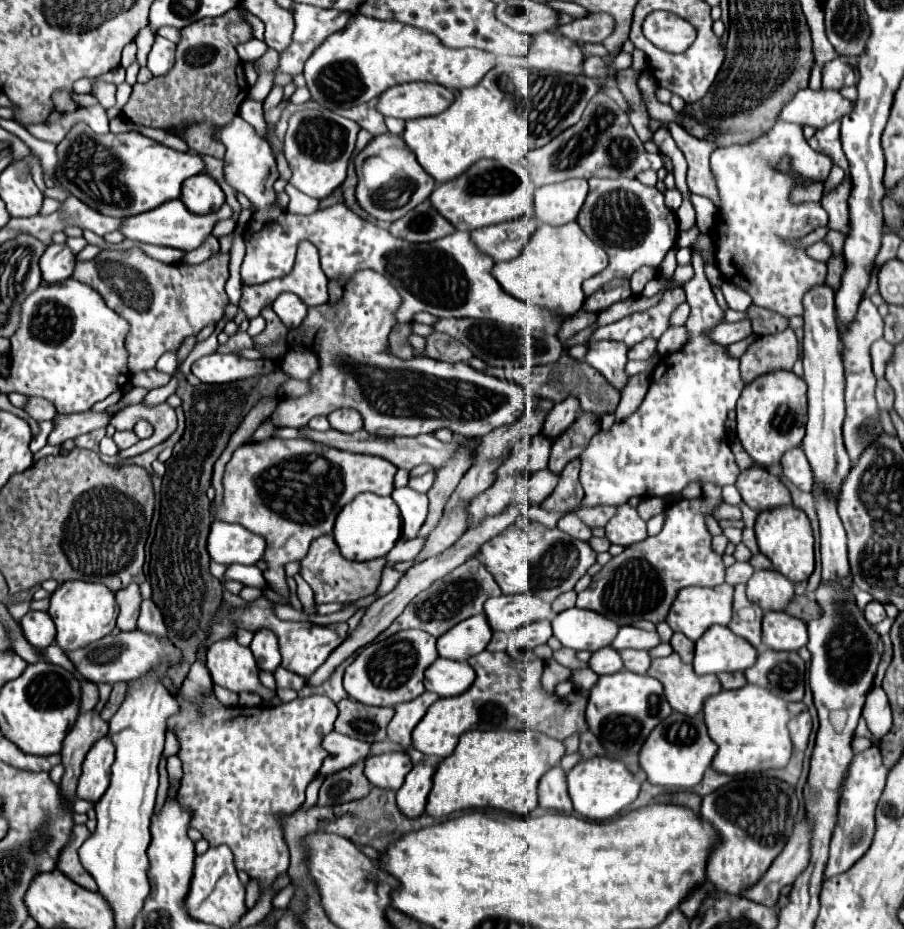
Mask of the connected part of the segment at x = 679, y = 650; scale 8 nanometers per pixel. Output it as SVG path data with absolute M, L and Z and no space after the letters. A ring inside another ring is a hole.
M676 632L676 634L672 636L670 644L672 644L674 652L676 652L676 654L680 654L680 658L682 658L684 662L688 662L688 664L692 662L692 658L694 658L694 642L692 642L690 638L686 638L684 634Z

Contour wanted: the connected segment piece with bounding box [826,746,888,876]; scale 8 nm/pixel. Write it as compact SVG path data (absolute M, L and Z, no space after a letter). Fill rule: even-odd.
M876 746L854 754L848 778L842 786L838 822L832 834L832 842L830 842L830 858L826 864L826 876L836 876L840 872L846 872L870 848L872 836L874 836L874 810L886 786L886 776L888 776L888 768L884 766L882 754Z

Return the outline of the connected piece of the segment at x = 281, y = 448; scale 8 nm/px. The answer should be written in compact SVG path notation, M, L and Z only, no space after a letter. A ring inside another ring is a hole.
M270 438L256 444L242 444L234 450L230 462L226 464L224 472L224 504L216 510L216 518L224 522L236 522L244 528L260 534L266 538L266 554L264 560L268 562L268 570L264 578L268 586L278 592L286 604L290 604L290 588L284 574L284 564L302 560L308 552L308 546L314 538L332 534L334 520L338 512L352 502L362 492L374 492L378 496L390 496L394 490L394 474L396 466L380 456L368 454L354 454L346 450L336 450L322 446L310 440L284 440L284 438Z

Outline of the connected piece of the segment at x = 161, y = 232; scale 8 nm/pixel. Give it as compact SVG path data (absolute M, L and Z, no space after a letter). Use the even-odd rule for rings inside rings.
M174 200L174 202L164 202L162 206L158 206L158 210L148 210L146 214L136 214L136 216L124 218L122 224L120 224L120 232L128 240L136 240L136 242L144 242L144 244L170 246L170 248L180 248L180 250L194 250L204 242L204 238L212 232L214 224L218 220L224 220L224 218L230 218L230 216L232 216L232 208L228 204L224 204L214 214L196 216L196 214L186 210L182 200Z

